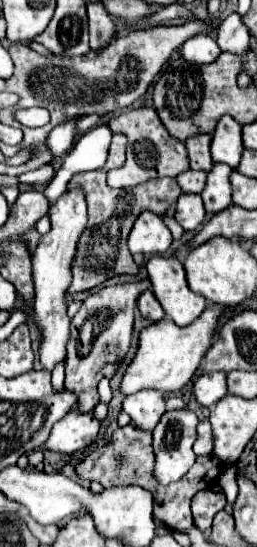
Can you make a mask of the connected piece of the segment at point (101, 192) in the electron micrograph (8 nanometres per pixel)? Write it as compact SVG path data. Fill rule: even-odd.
M114 134L104 168L94 170L94 172L80 172L68 184L70 188L80 186L86 192L86 202L88 202L88 224L78 240L78 246L76 246L76 256L74 256L74 264L72 264L72 284L68 288L68 294L92 290L112 276L138 274L138 266L134 264L132 254L126 246L128 234L134 226L134 220L144 210L152 210L160 216L166 214L168 206L174 204L178 200L178 196L182 194L180 186L176 184L176 178L148 180L142 186L136 186L130 190L110 188L106 184L106 172L112 168L120 168L124 164L124 160L126 160L126 136Z

